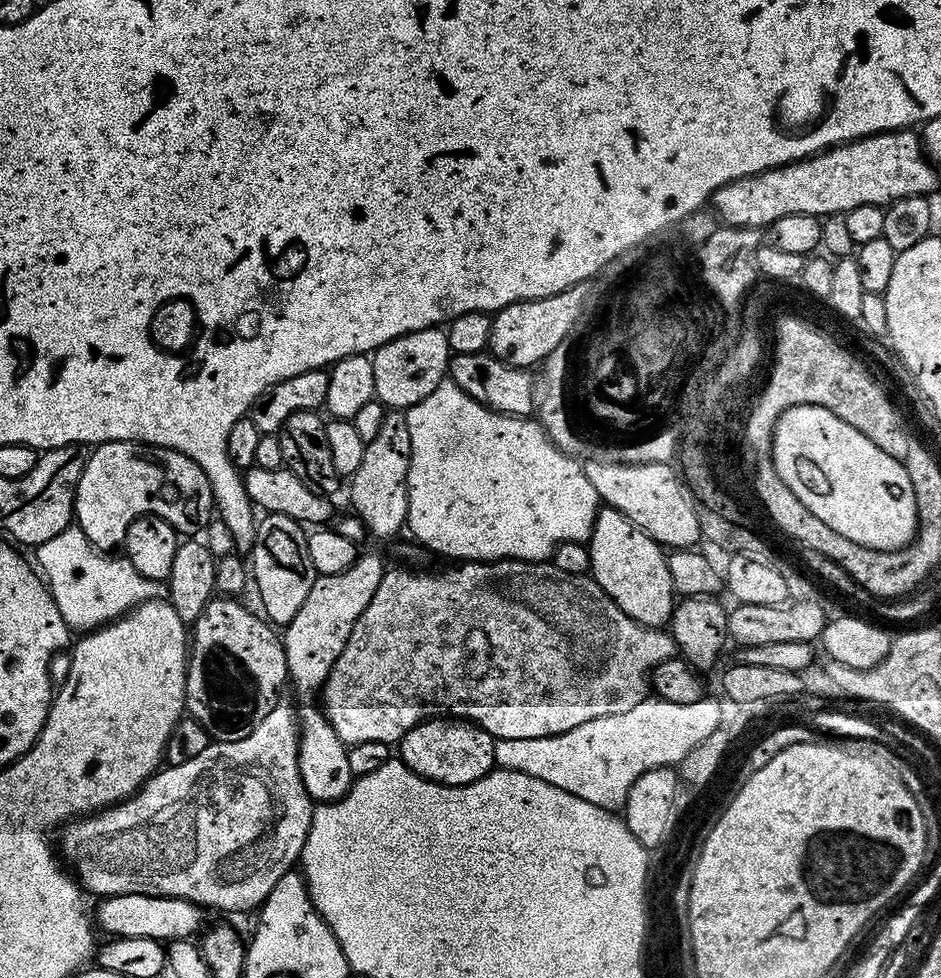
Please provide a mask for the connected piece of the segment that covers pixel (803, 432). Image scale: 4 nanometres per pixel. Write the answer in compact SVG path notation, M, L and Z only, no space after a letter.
M799 404L788 408L772 432L772 465L778 478L794 490L798 502L822 518L830 530L838 530L842 538L854 542L859 548L872 548L875 552L897 552L917 538L918 523L914 487L907 476L905 465L895 460L886 450L878 450L866 434L858 434L850 422L842 422L838 414L830 414L824 406Z

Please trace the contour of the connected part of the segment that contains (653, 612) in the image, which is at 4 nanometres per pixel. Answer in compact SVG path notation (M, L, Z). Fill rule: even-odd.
M601 507L596 513L592 538L587 541L593 580L627 616L648 628L660 628L672 618L674 593L665 549L651 540L630 518L616 508Z

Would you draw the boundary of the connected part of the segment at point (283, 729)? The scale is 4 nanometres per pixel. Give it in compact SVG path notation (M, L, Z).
M281 702L238 742L217 740L209 742L202 754L194 754L181 764L168 764L152 773L150 779L139 788L133 796L112 804L108 808L101 808L99 812L85 814L79 818L72 818L59 829L58 852L63 863L74 873L85 893L96 895L96 898L106 896L121 896L122 894L146 894L147 896L173 896L176 900L188 900L191 904L198 904L205 909L217 908L220 912L248 912L259 909L264 899L274 890L278 878L282 874L293 871L297 867L302 850L306 846L306 834L310 834L310 822L314 802L306 794L306 786L302 786L302 774L298 774L298 742L300 729L298 727L298 712L287 702Z

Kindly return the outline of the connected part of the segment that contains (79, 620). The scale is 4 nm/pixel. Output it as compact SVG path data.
M75 526L62 530L62 534L54 534L50 542L39 545L35 552L35 563L52 591L62 618L72 630L95 630L110 624L147 600L157 599L162 592L161 581L142 578L123 555L105 554Z

